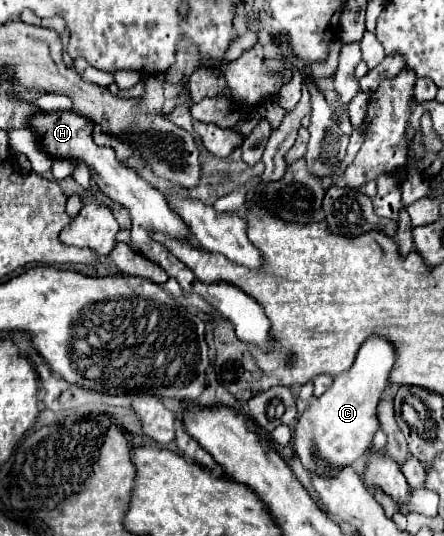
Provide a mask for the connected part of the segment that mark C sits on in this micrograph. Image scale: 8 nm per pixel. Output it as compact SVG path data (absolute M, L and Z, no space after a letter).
M371 337L359 349L353 367L333 377L331 387L321 397L309 401L305 411L299 415L293 431L295 455L301 459L307 471L315 473L319 469L315 457L325 461L327 473L333 473L351 465L355 459L359 459L371 449L373 435L379 429L375 409L389 385L387 377L393 363L395 363L393 345L381 337Z

